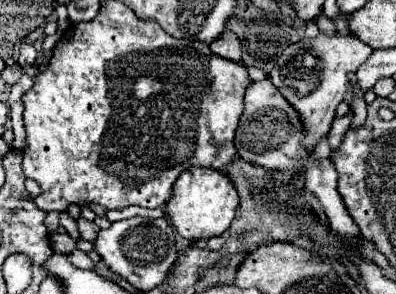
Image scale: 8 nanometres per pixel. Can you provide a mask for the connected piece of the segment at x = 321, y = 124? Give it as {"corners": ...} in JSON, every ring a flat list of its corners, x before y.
{"corners":[[318,32,318,36,314,36,314,38,304,38,304,40,296,42,296,44,290,44,282,52,282,56,278,58,276,66,270,72,270,80,286,96,286,100,300,112,302,122,306,126,306,140,304,140,306,148,314,148,316,142,330,130,332,120,336,118,336,106,342,102,342,98,344,98,344,94,346,94,348,86,350,86,348,76,354,74,360,68,360,64,364,64,368,60,370,54,372,54,372,48,368,44,364,44,360,38,356,38,356,34,354,34,354,38,352,36,344,38,342,34,328,36,326,32]]}

